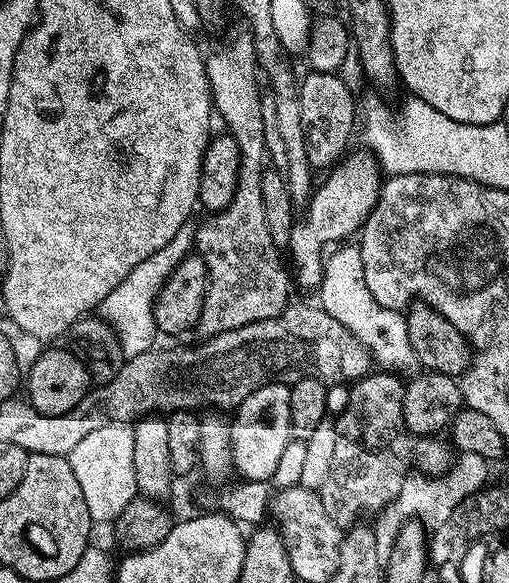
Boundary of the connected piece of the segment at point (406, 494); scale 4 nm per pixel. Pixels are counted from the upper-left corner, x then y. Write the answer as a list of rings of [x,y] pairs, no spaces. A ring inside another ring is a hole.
[[[459,452],[454,461],[454,468],[451,468],[448,473],[448,480],[450,479],[451,483],[442,483],[446,481],[437,481],[432,477],[427,479],[426,476],[417,473],[417,471],[407,475],[398,497],[383,506],[383,513],[377,517],[375,525],[372,525],[380,561],[385,563],[390,559],[391,550],[394,548],[399,533],[404,525],[413,519],[432,531],[440,525],[444,525],[456,506],[462,504],[468,496],[474,495],[487,486],[490,467],[489,460],[477,456],[476,453]]]

